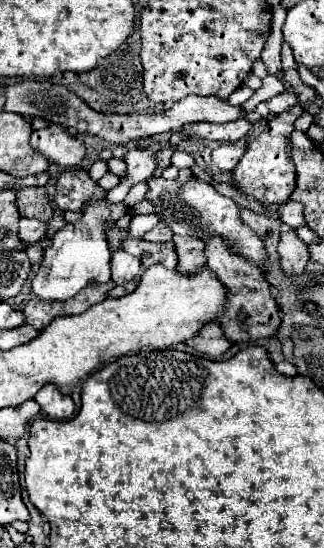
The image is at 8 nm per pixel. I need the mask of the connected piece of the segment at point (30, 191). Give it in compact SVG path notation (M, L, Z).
M24 187L18 191L16 199L20 217L34 217L42 223L50 223L52 219L52 199L46 195L44 187Z

